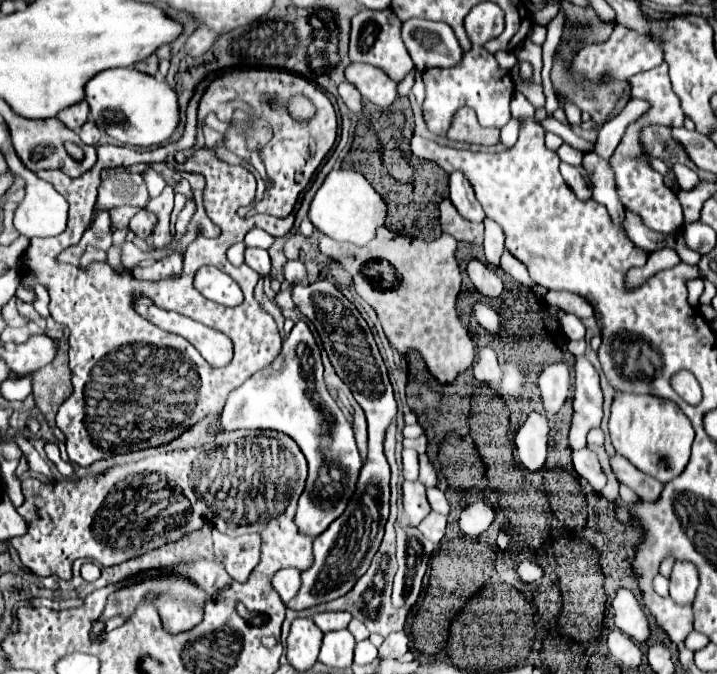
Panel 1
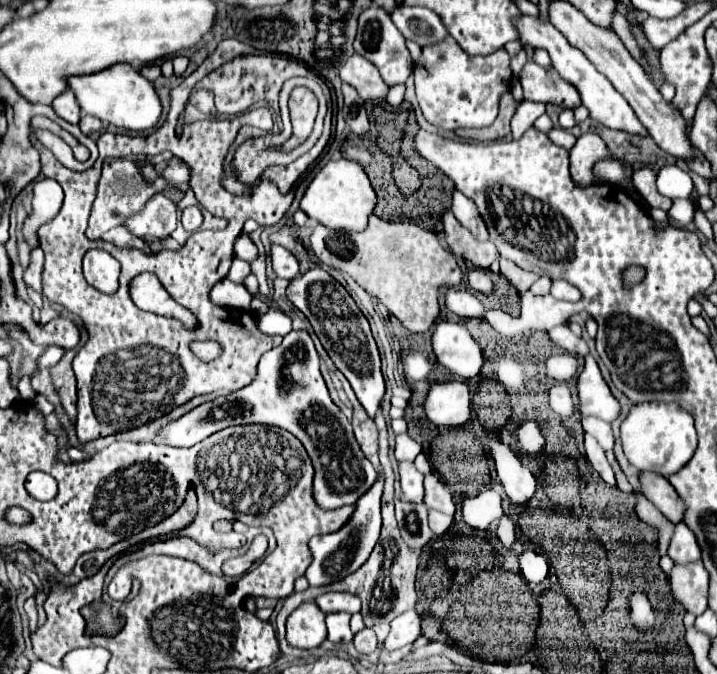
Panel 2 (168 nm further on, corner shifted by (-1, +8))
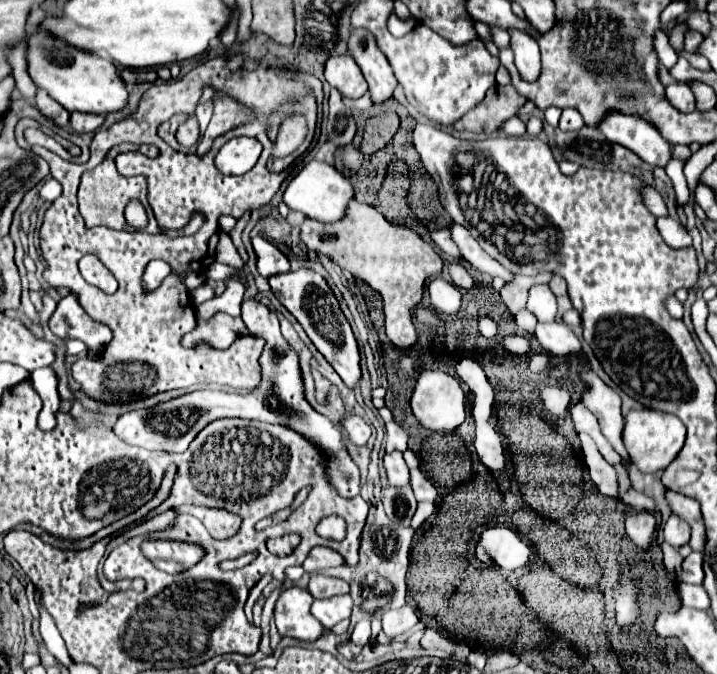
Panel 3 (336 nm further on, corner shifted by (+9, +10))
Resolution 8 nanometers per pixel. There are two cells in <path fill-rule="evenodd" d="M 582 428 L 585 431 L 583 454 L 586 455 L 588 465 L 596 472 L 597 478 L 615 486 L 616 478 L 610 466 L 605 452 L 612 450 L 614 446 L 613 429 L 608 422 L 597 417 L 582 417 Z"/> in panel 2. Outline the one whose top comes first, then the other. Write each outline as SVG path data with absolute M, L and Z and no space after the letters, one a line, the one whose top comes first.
M588 416L582 417L582 426L585 433L589 433L596 438L604 451L613 449L614 434L610 423L604 422L597 417Z
M585 433L583 448L583 454L586 455L586 461L589 462L587 466L592 467L592 471L596 472L597 478L604 483L608 483L608 485L615 486L616 478L607 457L605 457L606 451L600 446L596 438L589 433Z

